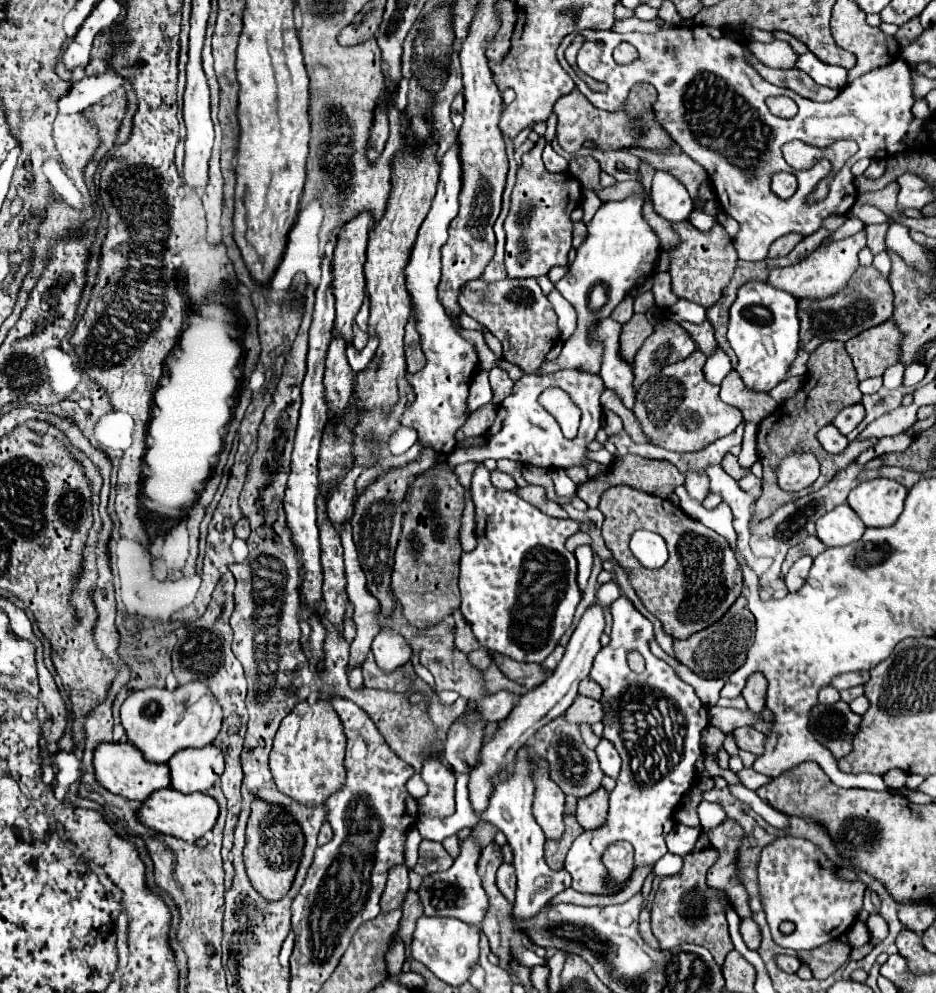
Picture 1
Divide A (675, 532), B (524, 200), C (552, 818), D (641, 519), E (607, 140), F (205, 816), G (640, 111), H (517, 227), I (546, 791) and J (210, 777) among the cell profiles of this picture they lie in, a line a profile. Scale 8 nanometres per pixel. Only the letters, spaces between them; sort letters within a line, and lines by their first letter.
A D
B H
C I
E G
F
J

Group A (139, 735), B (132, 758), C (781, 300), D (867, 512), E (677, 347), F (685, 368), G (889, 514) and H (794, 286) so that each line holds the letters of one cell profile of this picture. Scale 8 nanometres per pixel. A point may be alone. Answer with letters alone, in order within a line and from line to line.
A
B
C
D G
E
F
H

